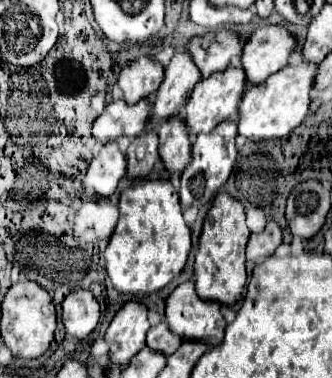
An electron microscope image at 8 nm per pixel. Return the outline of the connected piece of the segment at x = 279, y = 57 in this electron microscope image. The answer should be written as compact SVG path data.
M259 26L243 46L241 66L249 84L261 84L271 74L287 66L287 58L295 48L295 38L285 26Z

